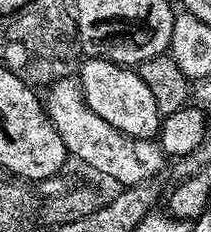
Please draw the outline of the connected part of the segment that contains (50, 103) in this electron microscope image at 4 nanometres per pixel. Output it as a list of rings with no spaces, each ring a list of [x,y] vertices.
[[[77,78],[58,79],[50,84],[44,95],[44,108],[47,118],[60,133],[67,152],[82,163],[95,167],[102,175],[122,183],[123,188],[137,183],[148,183],[157,180],[158,174],[165,169],[168,156],[162,152],[162,146],[154,139],[137,139],[112,129],[104,117],[96,117],[82,96],[82,85]]]

